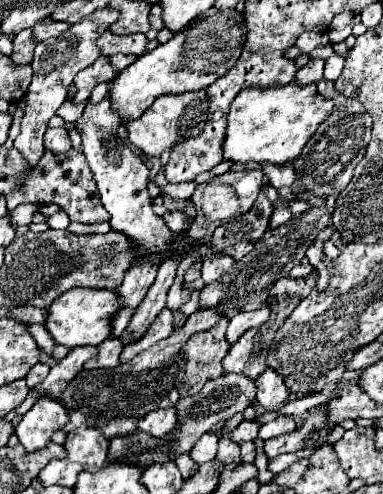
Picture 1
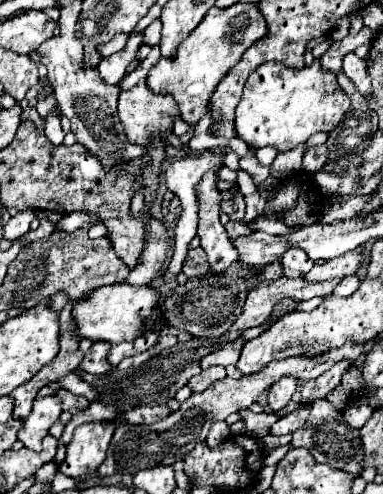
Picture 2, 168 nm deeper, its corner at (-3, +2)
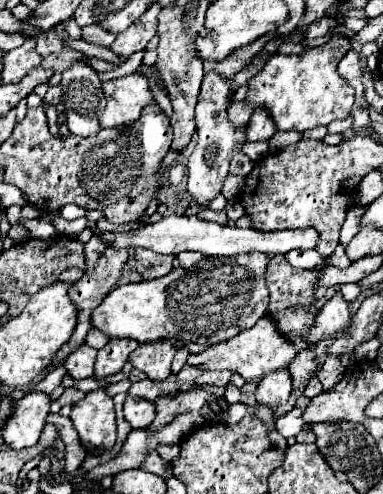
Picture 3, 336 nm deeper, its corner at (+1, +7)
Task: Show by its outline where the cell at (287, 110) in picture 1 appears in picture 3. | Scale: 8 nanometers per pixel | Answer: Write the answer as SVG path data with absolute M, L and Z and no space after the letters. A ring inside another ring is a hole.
M334 33L328 43L304 51L302 55L272 55L264 69L250 79L246 101L252 107L266 107L278 129L306 131L316 125L328 125L334 119L346 119L354 105L354 89L338 73L338 61L352 49L344 33Z

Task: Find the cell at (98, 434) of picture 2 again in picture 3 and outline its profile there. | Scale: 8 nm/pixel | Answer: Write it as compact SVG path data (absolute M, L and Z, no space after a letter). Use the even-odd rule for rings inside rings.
M104 389L92 391L82 401L74 403L70 419L82 443L88 443L94 449L106 449L106 451L114 447L116 443L114 401Z

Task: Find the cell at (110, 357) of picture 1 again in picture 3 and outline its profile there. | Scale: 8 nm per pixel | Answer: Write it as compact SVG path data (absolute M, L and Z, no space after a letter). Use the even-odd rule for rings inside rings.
M80 345L76 351L72 351L64 363L66 373L72 379L86 379L94 375L94 361L96 361L96 349L88 345Z

